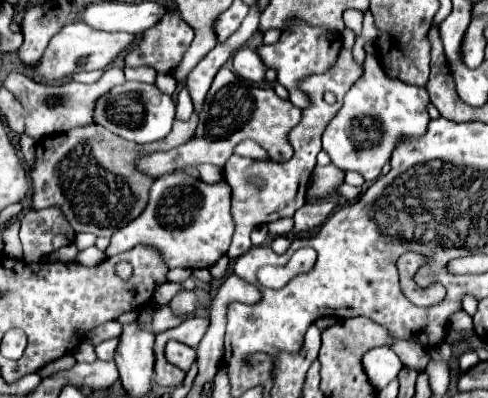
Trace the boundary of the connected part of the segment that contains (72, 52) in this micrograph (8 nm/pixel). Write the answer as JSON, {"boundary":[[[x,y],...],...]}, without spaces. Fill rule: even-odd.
{"boundary":[[[80,21],[70,23],[52,37],[42,61],[36,65],[36,71],[50,81],[54,81],[54,79],[58,81],[58,79],[70,77],[72,73],[78,73],[78,71],[108,69],[116,61],[116,57],[120,57],[134,45],[134,41],[136,41],[136,35],[132,35],[132,33],[108,33],[108,31],[92,29],[90,25],[80,23]]]}

